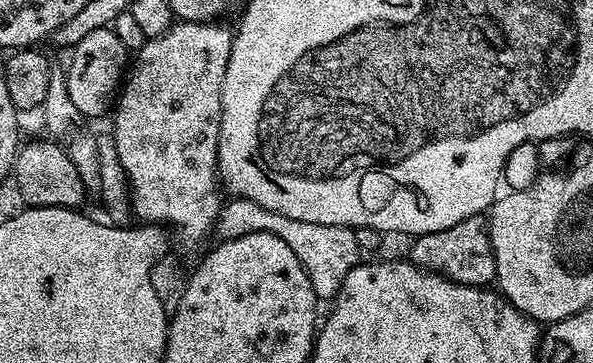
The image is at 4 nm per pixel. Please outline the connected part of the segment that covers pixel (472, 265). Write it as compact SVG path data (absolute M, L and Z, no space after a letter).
M482 217L466 218L453 228L441 228L441 232L420 234L411 246L410 261L432 274L441 274L451 282L466 286L490 287L495 282L495 257L491 247L489 226Z

